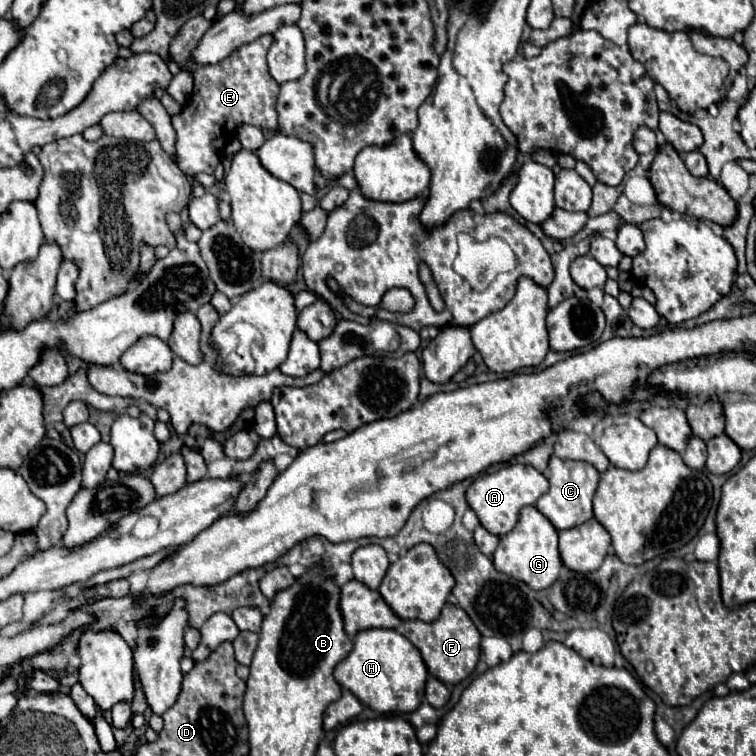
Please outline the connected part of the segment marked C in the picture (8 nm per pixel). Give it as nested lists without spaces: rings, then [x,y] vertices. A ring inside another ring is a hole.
[[[556,455],[550,457],[548,467],[550,467],[550,477],[548,477],[550,491],[538,499],[538,503],[536,503],[538,511],[542,515],[546,515],[558,531],[578,527],[578,525],[586,523],[588,519],[592,519],[594,517],[592,497],[596,493],[598,479],[600,479],[600,473],[596,471],[596,467],[586,461],[566,461]]]

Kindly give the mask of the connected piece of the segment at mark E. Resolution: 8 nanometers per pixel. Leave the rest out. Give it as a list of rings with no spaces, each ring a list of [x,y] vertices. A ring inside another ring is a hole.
[[[198,15],[186,21],[178,31],[178,37],[174,37],[174,41],[170,43],[172,59],[180,67],[190,67],[194,71],[194,91],[184,109],[172,117],[172,127],[176,131],[174,163],[188,177],[194,177],[196,173],[202,171],[214,173],[214,167],[218,165],[226,143],[236,135],[236,129],[242,123],[250,123],[254,127],[266,127],[272,131],[278,129],[274,101],[280,85],[270,75],[266,63],[266,53],[272,43],[272,35],[260,37],[258,41],[244,45],[242,49],[236,49],[230,57],[226,57],[216,65],[204,65],[204,67],[192,65],[190,51],[196,47],[196,43],[210,25],[212,21],[206,21],[202,15]]]

